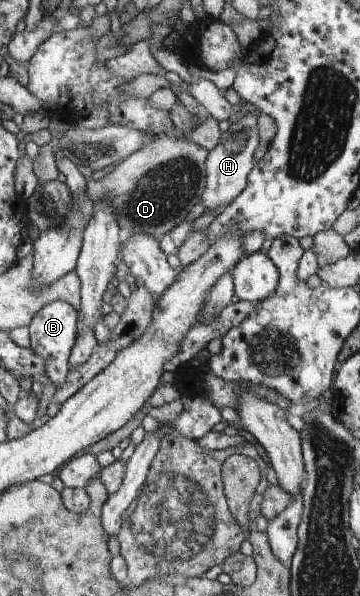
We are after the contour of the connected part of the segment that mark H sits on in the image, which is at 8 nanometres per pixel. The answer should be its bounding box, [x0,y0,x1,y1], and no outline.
[202,113,259,212]

